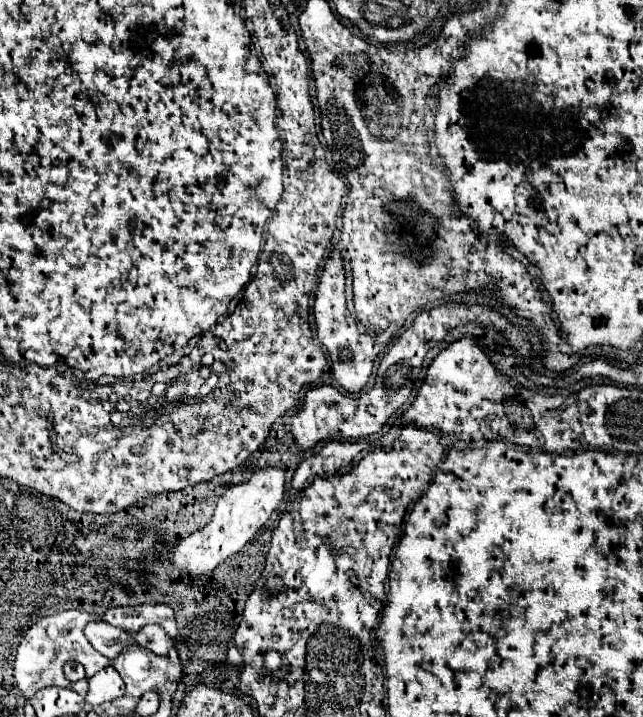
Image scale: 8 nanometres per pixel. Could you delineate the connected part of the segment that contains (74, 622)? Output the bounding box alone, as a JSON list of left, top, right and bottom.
[14,610,92,692]

